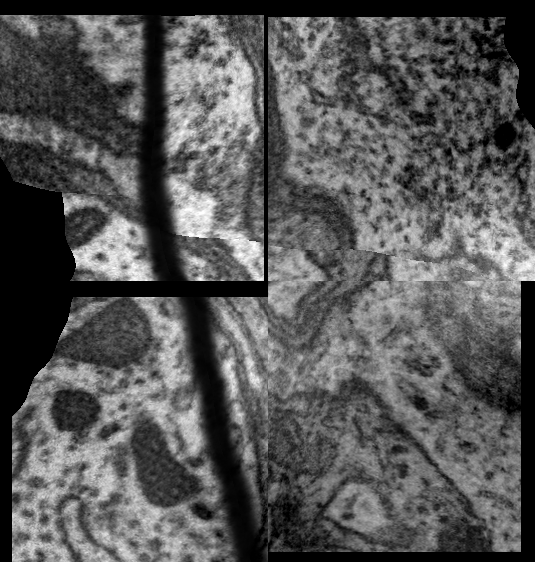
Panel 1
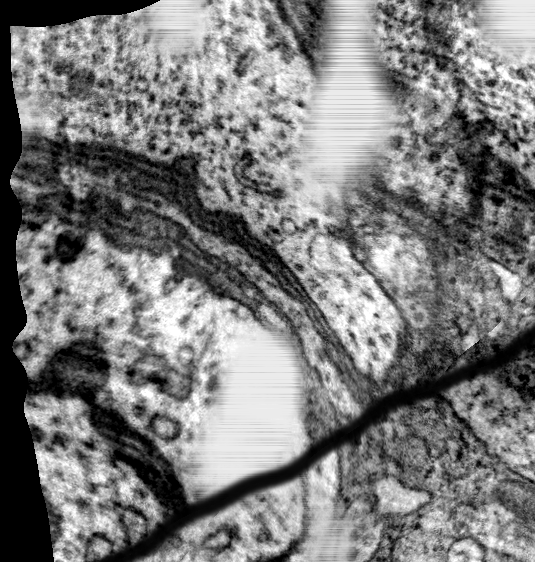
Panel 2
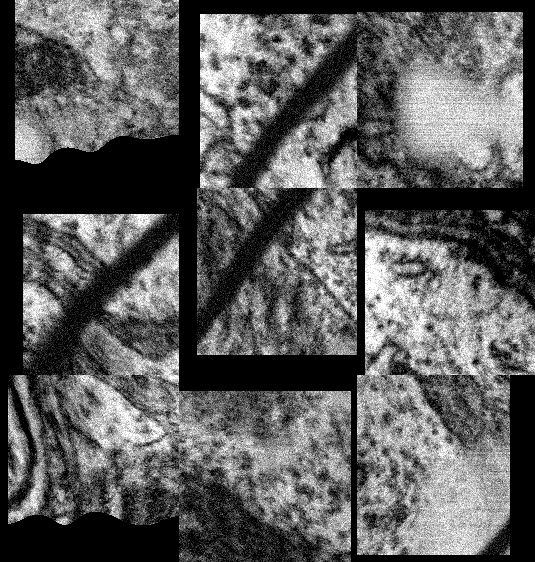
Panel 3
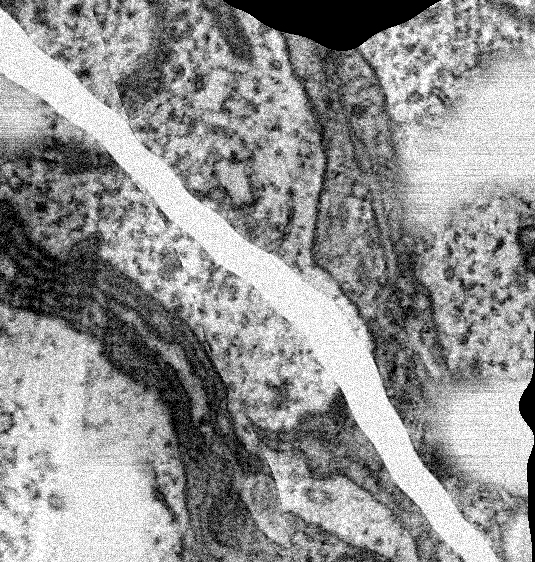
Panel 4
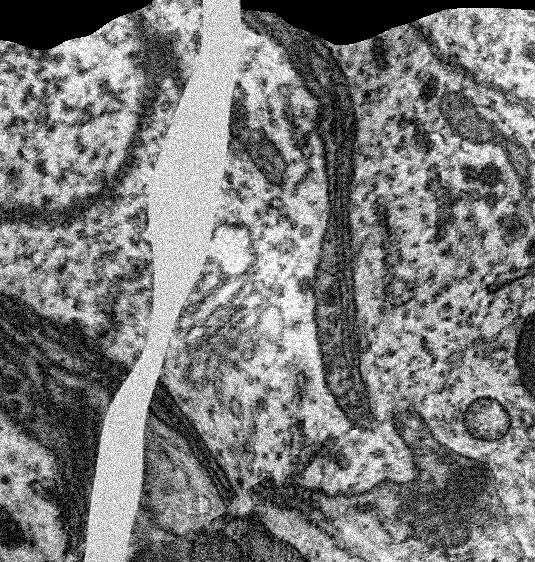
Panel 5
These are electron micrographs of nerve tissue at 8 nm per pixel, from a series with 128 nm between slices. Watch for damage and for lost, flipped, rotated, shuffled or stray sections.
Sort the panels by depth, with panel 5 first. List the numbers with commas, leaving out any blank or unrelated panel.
5, 4, 3, 2, 1

